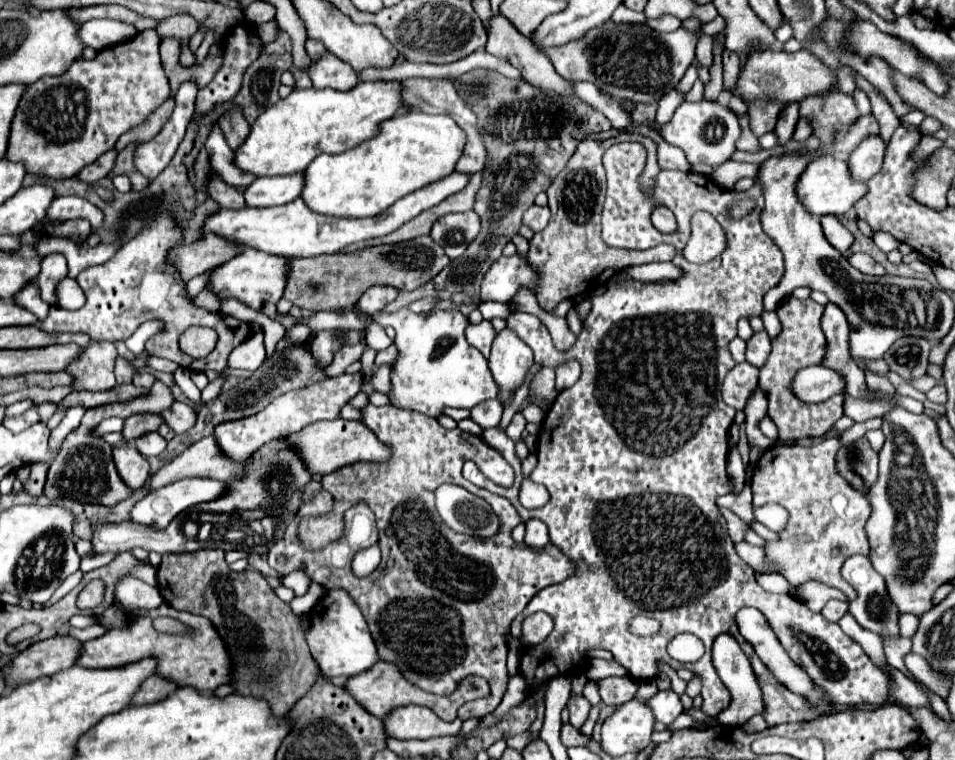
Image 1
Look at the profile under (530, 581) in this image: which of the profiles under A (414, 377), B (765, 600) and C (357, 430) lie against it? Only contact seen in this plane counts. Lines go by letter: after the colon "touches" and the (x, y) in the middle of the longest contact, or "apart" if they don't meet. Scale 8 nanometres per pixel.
A: touches (414, 410)
B: touches (548, 585)
C: touches (368, 461)

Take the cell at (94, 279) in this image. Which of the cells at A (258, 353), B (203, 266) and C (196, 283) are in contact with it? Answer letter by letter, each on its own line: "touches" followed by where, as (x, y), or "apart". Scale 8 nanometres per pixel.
A: touches (235, 347)
B: touches (174, 265)
C: touches (186, 293)

